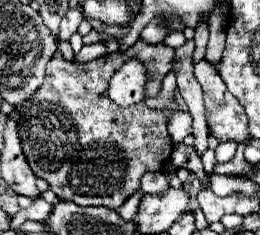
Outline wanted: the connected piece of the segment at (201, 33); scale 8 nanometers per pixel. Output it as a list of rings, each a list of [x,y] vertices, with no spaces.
[[[200,22],[200,24],[196,26],[196,36],[194,36],[194,40],[196,40],[196,50],[194,50],[192,60],[194,60],[194,64],[198,64],[198,62],[204,58],[206,42],[208,42],[208,24],[206,24],[206,22]]]

